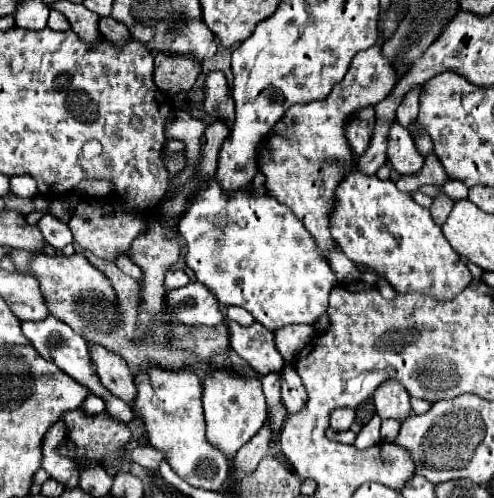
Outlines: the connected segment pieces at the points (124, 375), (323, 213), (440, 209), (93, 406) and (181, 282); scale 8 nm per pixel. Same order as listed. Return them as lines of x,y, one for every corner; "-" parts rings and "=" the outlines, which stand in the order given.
98,343
90,345
90,355
102,385
106,385
108,391
112,391
116,397
120,397
130,405
136,393
134,393
134,373
130,371
128,363
120,355
=
372,45
352,59
346,77
334,85
326,99
290,107
268,135
266,147
258,161
260,171
266,175
266,191
296,213
304,227
310,229
324,257
332,247
338,249
328,229
328,219
332,213
330,207
334,207
334,191
356,165
352,149
344,137
344,125
358,109
380,103
386,93
394,89
396,81
398,75
394,73
390,61
382,57
382,47
=
440,191
440,195
432,199
430,213
432,213
432,219
434,219
436,225
442,225
448,219
448,215
452,211
452,205
454,205
454,201
444,191
=
88,395
86,401
80,405
80,409
88,415
100,415
106,409
106,405
104,405
104,399
100,399
96,395
=
168,269
166,271
166,277
164,277
164,285
166,289
178,289
178,287
184,287
186,283
190,283
188,275
184,271
176,271
176,269

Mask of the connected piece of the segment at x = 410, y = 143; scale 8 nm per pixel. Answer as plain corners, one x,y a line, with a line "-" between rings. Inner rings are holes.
398,123
392,125
388,135
388,161
400,175
414,175
424,165
424,157
418,153
410,131

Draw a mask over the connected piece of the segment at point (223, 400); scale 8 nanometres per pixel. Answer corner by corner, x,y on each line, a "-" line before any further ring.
220,367
208,371
204,379
204,415
206,415
206,437
208,441
222,449
222,453
232,459
234,453
250,441
266,421
266,399
262,385
256,377
246,377
230,367

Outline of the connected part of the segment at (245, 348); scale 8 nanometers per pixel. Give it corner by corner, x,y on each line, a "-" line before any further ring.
224,315
224,325
230,333
230,347
248,361
248,365
258,375
278,373
284,367
284,359
274,345
274,333
268,331
264,325
254,323
250,327
242,327
230,317

